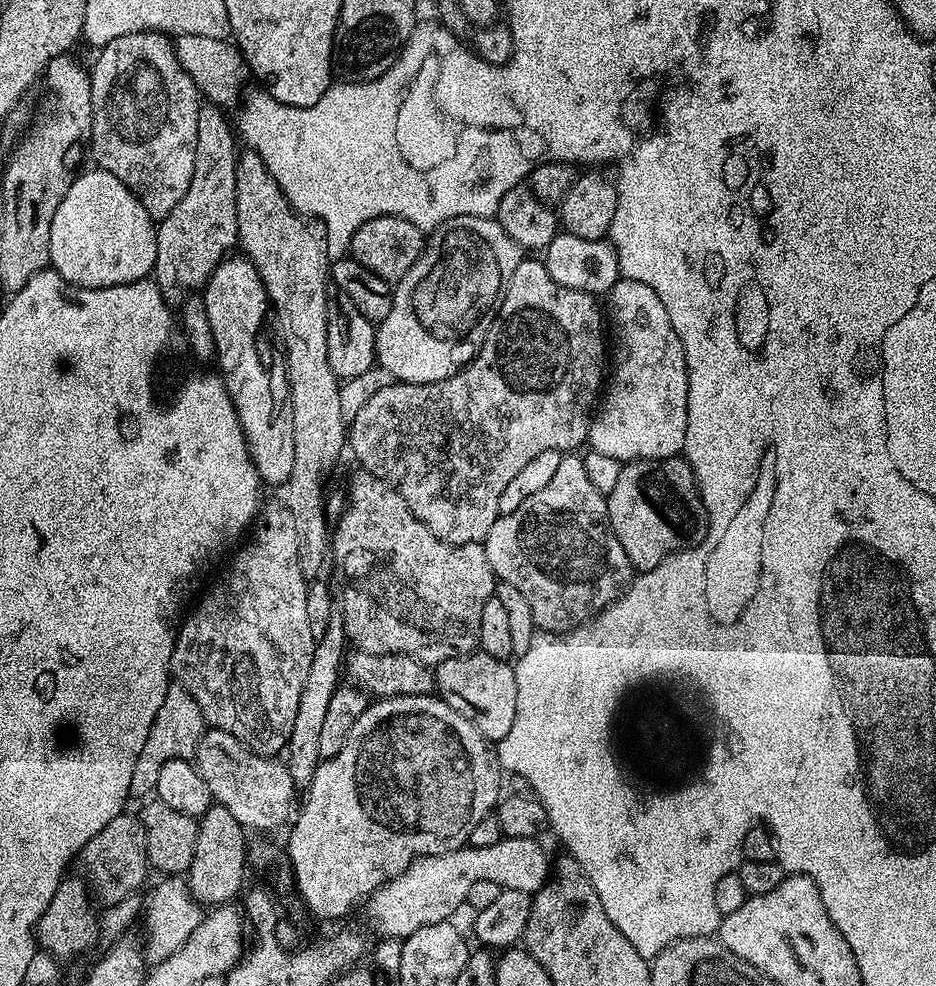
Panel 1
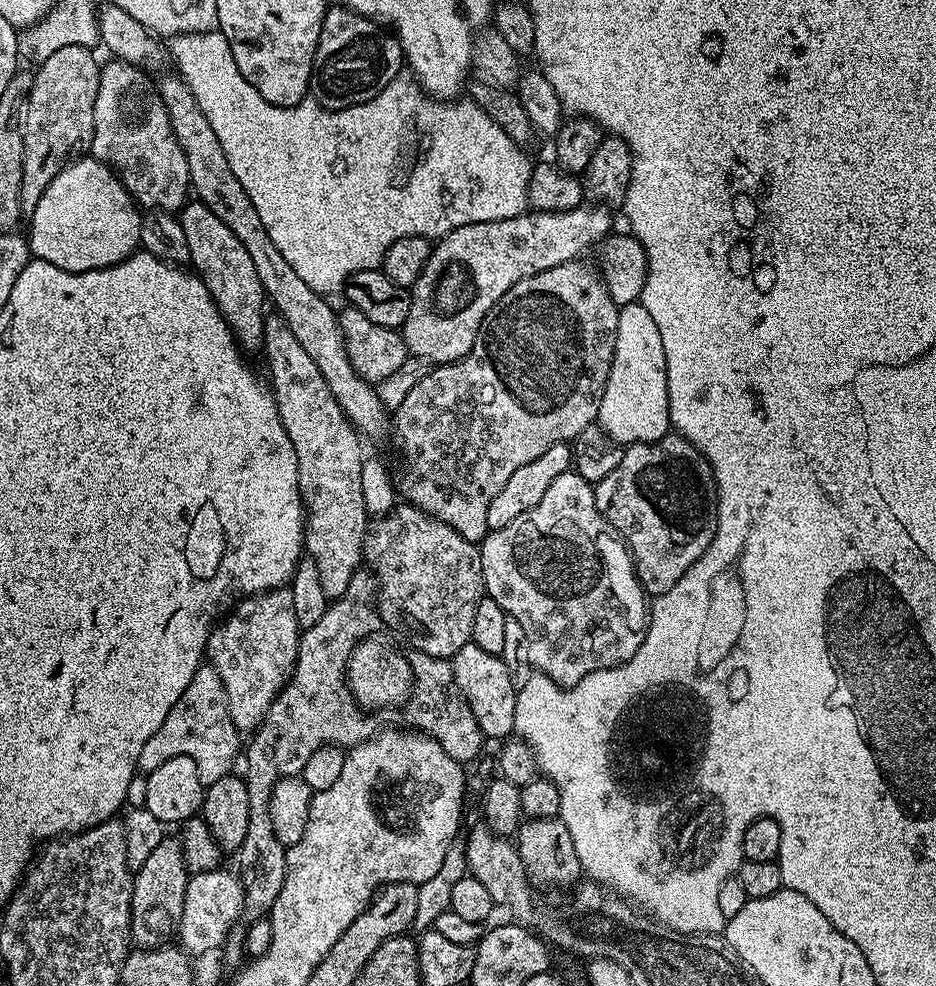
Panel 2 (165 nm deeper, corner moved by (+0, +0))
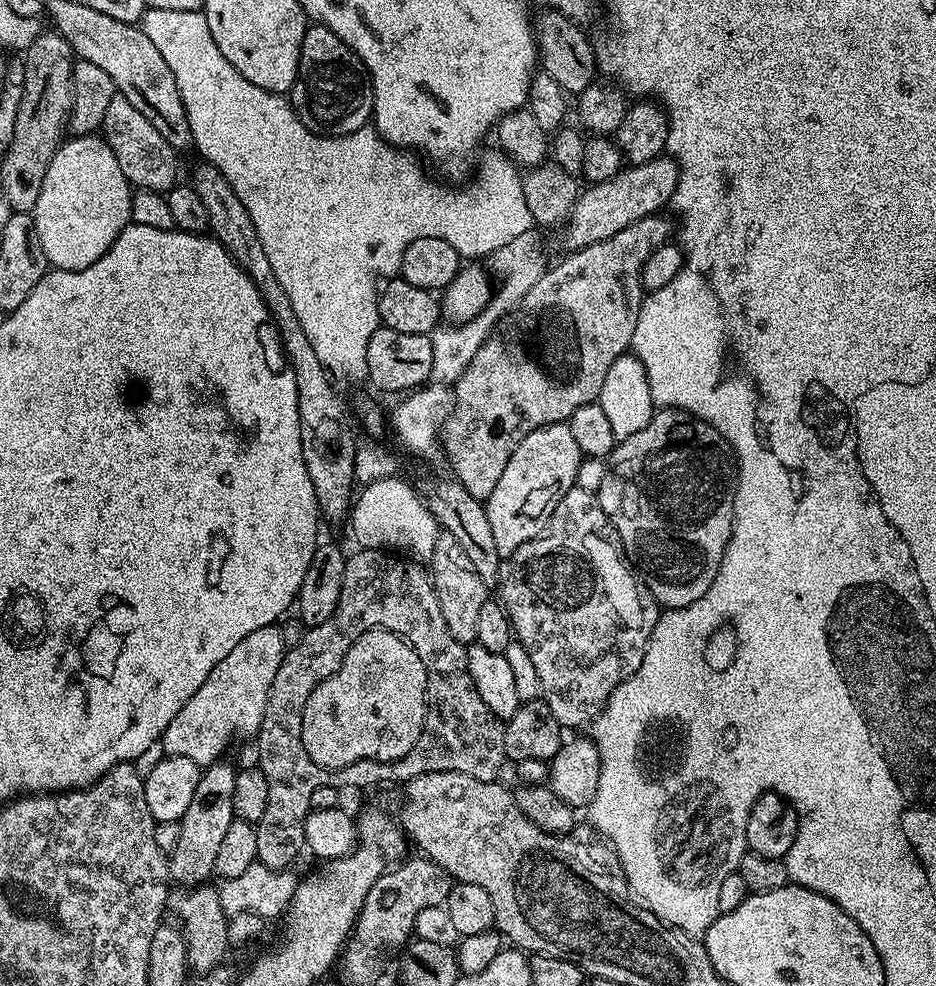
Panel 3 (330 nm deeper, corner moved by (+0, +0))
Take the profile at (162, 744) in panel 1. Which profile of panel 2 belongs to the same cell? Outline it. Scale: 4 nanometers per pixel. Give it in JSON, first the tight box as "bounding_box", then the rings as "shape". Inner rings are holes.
{"bounding_box":[138,662,242,786],"shape":[[[204,662],[194,674],[194,678],[190,678],[190,686],[182,690],[182,698],[178,698],[178,702],[170,706],[170,714],[166,714],[166,722],[162,722],[154,738],[150,738],[146,746],[142,746],[138,769],[141,773],[147,774],[158,770],[162,762],[170,762],[170,758],[179,756],[194,758],[194,766],[198,766],[198,774],[207,786],[218,782],[218,778],[229,775],[233,771],[232,763],[238,760],[241,752],[242,734],[230,718],[222,678],[218,678],[211,664]]]}

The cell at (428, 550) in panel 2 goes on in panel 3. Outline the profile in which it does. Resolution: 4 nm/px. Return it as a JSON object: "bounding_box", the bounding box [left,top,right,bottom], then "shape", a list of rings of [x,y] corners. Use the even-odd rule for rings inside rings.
{"bounding_box":[430,531,490,645],"shape":[[[441,531],[434,546],[434,554],[430,557],[430,575],[440,603],[439,612],[446,618],[450,634],[454,634],[462,645],[473,643],[478,634],[478,613],[482,602],[489,599],[490,592],[482,578],[478,578],[474,566],[470,566],[470,558],[466,558],[462,546],[458,546],[458,538],[449,532]]]}

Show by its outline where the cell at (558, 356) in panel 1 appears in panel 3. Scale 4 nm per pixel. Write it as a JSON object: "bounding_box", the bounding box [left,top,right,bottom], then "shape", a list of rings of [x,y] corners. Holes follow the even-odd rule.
{"bounding_box":[440,214,673,502],"shape":[[[657,214],[647,216],[626,226],[626,230],[618,230],[618,234],[614,234],[602,242],[594,242],[585,248],[569,251],[567,253],[569,256],[565,260],[558,261],[553,268],[551,265],[541,274],[538,282],[534,282],[534,286],[530,286],[530,290],[526,290],[526,294],[520,305],[516,307],[515,312],[511,313],[493,331],[492,335],[486,338],[482,350],[478,350],[478,354],[474,354],[474,362],[470,362],[470,366],[466,366],[466,370],[457,378],[452,388],[452,402],[448,415],[444,417],[444,424],[440,427],[440,447],[443,459],[448,459],[448,464],[452,467],[451,475],[462,486],[466,486],[466,490],[470,490],[470,494],[474,494],[474,498],[487,502],[490,494],[494,494],[494,486],[498,483],[498,478],[502,478],[502,470],[506,470],[506,462],[510,462],[510,454],[514,454],[514,450],[518,450],[518,442],[522,442],[522,438],[526,438],[526,434],[530,434],[542,426],[565,423],[574,414],[574,410],[578,410],[578,406],[595,404],[599,401],[602,382],[606,379],[606,370],[610,370],[610,366],[614,366],[617,358],[629,351],[632,343],[636,319],[640,313],[642,299],[640,275],[644,269],[644,263],[648,261],[650,254],[655,252],[658,246],[669,243],[673,236],[673,221],[671,224],[664,214]]]}

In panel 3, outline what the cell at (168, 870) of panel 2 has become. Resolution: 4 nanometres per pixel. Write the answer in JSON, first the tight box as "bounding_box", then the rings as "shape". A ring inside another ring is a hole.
{"bounding_box":[168,762,237,886],"shape":[[[225,762],[207,765],[198,778],[198,787],[190,801],[186,814],[179,820],[178,842],[174,842],[168,856],[168,874],[177,885],[195,886],[209,879],[216,870],[218,849],[226,830],[230,830],[234,814],[234,780],[237,769]]]}

